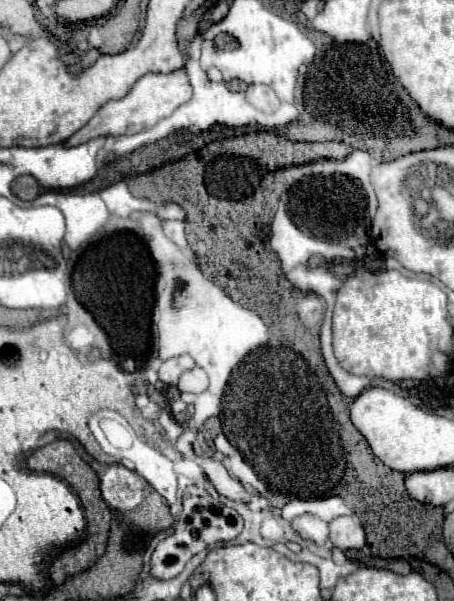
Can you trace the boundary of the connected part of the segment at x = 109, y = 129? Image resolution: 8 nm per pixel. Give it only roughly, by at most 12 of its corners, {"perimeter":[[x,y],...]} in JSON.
{"perimeter":[[184,70],[146,74],[106,102],[66,146],[130,136],[192,94]]}

